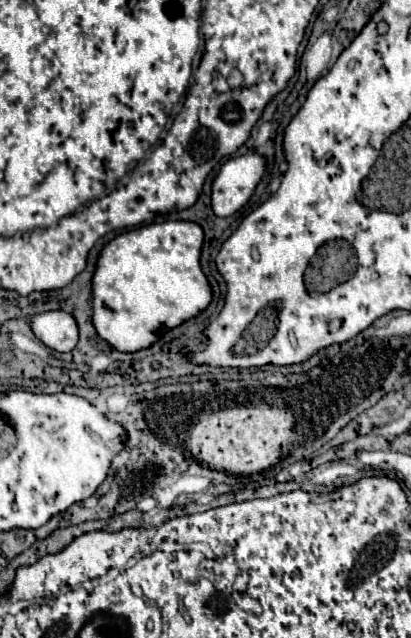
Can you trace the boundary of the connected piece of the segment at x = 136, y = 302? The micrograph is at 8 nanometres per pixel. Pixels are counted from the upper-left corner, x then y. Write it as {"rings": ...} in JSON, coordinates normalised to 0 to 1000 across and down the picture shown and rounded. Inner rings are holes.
{"rings":[[[467,346],[370,350],[277,371],[248,390],[234,415],[234,434],[224,440],[224,503],[238,525],[287,550],[326,553],[375,541],[389,516],[423,516],[487,494],[516,472],[516,450],[487,418],[491,381],[496,362]]]}

